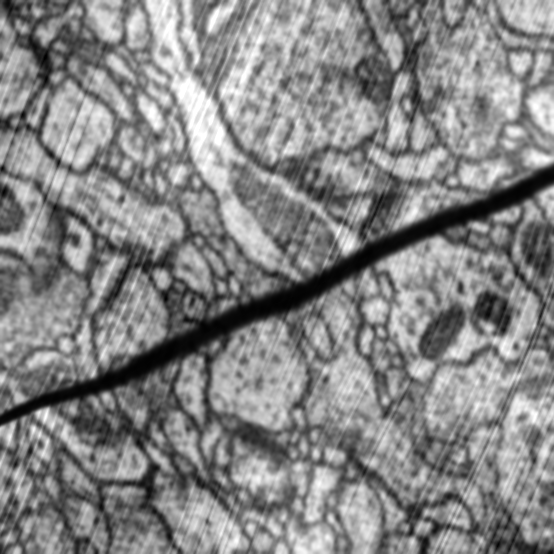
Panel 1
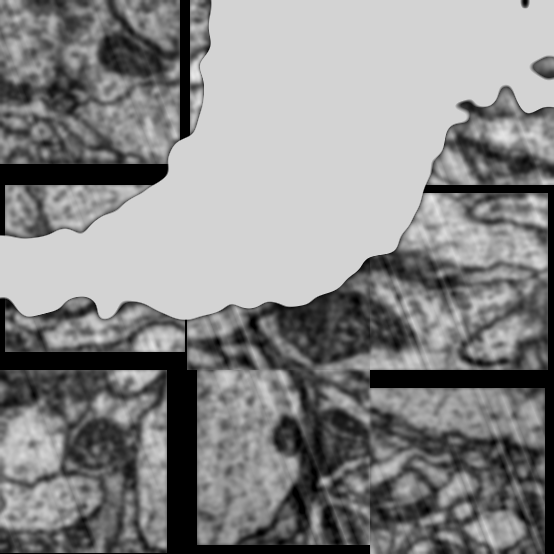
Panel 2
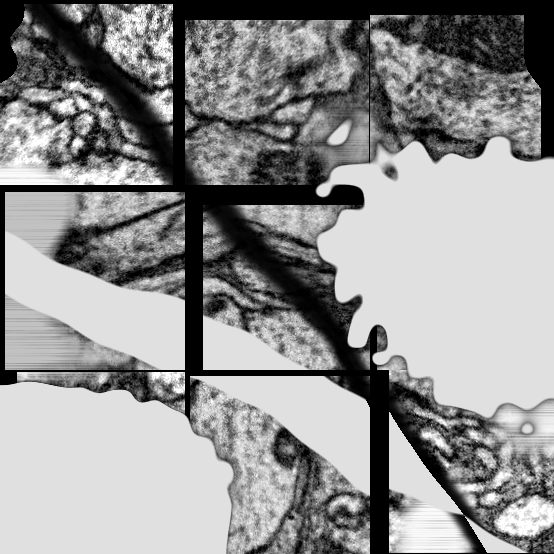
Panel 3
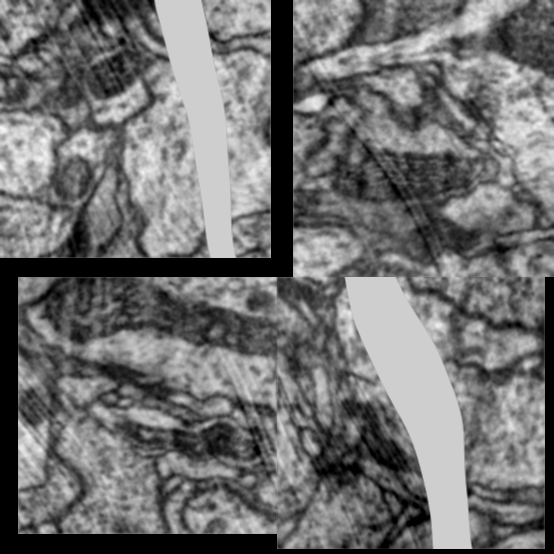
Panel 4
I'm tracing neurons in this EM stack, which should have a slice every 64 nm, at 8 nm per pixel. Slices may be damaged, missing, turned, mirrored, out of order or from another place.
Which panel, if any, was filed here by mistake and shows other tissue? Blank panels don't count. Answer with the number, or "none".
1

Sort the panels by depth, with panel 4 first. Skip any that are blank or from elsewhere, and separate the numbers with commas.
4, 3, 2

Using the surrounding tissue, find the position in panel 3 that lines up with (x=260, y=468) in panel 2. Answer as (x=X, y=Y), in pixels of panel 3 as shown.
(x=263, y=484)

